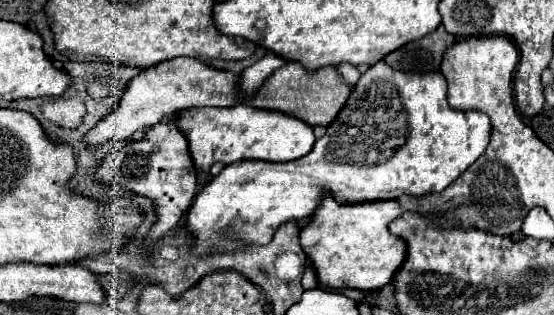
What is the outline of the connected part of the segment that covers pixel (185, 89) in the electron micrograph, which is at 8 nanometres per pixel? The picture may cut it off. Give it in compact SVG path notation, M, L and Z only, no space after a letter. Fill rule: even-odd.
M172 58L162 64L156 64L148 70L142 70L138 76L134 76L126 90L122 92L122 98L114 112L110 116L104 116L92 130L86 132L82 142L88 144L88 148L102 146L110 140L132 140L134 136L140 136L144 128L150 128L158 122L164 122L164 118L172 118L176 112L186 108L198 108L198 106L234 106L236 100L236 82L238 74L216 70L206 66L204 62L196 58Z

